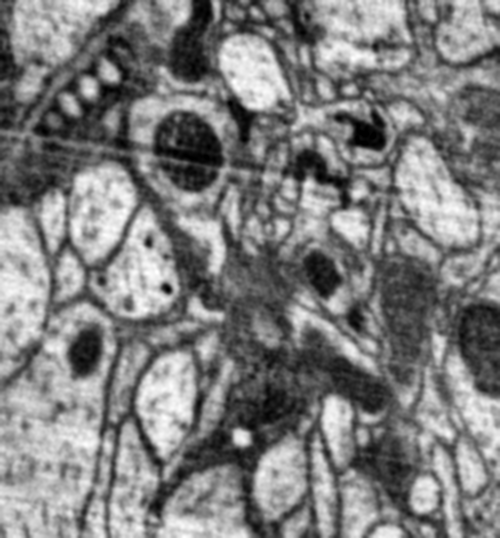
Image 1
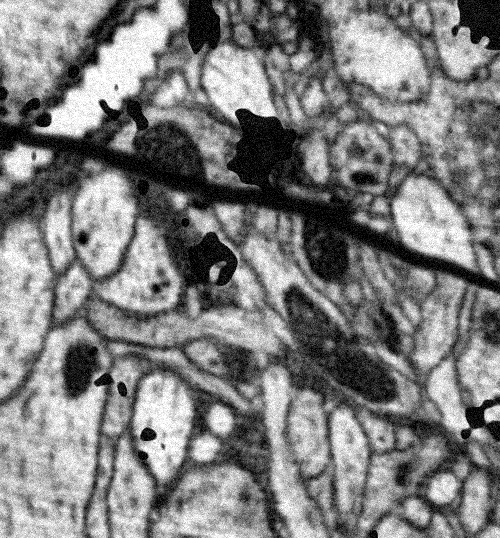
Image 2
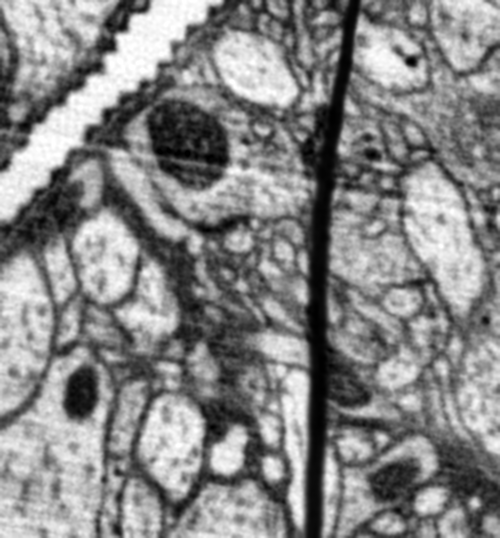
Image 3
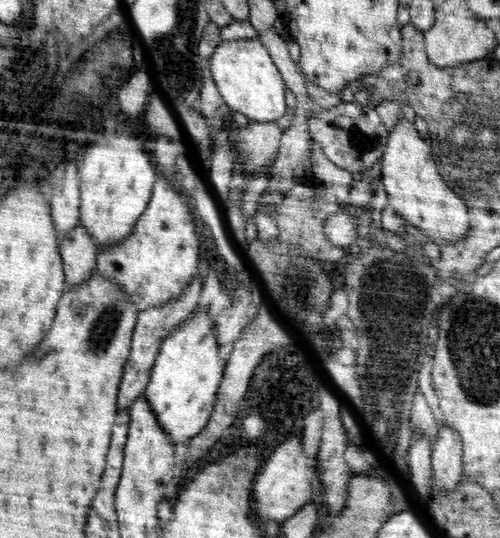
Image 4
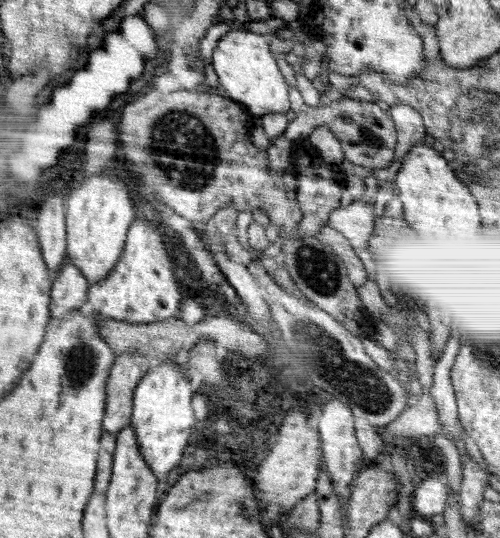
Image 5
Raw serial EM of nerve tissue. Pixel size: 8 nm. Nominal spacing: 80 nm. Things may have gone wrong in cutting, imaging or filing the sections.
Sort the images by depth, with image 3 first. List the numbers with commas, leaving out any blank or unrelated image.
3, 2, 5, 1, 4

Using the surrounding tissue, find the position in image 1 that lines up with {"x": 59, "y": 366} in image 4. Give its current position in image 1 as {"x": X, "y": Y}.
{"x": 50, "y": 371}

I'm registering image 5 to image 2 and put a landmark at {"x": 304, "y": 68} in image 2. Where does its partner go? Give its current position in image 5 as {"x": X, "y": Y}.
{"x": 311, "y": 52}

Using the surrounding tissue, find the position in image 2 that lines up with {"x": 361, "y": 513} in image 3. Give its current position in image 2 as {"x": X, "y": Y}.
{"x": 387, "y": 502}

